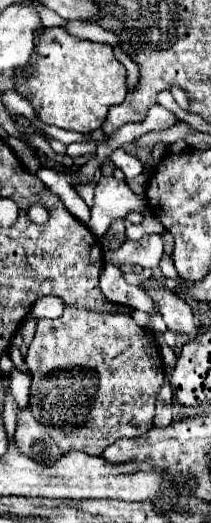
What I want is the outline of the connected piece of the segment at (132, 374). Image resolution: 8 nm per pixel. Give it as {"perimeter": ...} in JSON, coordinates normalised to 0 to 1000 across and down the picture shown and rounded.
{"perimeter":[[[303,591],[303,598],[275,610],[190,610],[171,625],[171,641],[133,663],[133,683],[123,698],[152,713],[152,748],[142,748],[142,782],[199,797],[199,805],[227,816],[237,836],[265,843],[265,851],[294,859],[294,866],[322,862],[389,862],[408,870],[483,870],[512,851],[531,851],[559,839],[588,836],[654,836],[664,828],[692,828],[720,816],[720,797],[730,797],[730,771],[739,755],[777,732],[777,690],[758,679],[758,663],[739,656],[739,644],[711,629],[645,621],[626,606],[597,602],[474,602],[474,598],[427,598],[408,591]]]}

